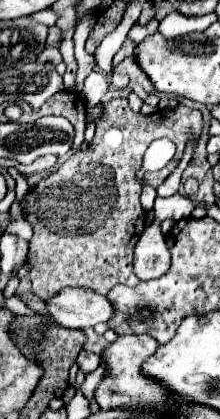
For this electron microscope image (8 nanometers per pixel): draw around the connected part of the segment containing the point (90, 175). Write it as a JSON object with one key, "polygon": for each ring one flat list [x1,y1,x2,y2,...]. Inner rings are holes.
{"polygon":[[118,97,110,99,108,103,102,103,100,121,96,121,96,137,88,145,88,149,76,151,58,171,42,179,38,187,32,189,22,203,26,219,34,227,28,255,28,267,30,267,28,275,32,281,32,291,46,301,64,287,88,287,100,295,106,295,118,283,136,285,140,279,132,271,132,251,140,233,146,227,146,213,140,209,142,187,162,185,164,179,178,167,186,145,192,139,198,139,200,133,202,133,202,113,186,105,164,109,152,115,142,115,134,113,128,107,128,99],[158,137,172,139,172,143,176,145,176,155,164,169,156,173,144,173,144,177,138,179,136,175,142,169,142,155,148,149,148,145]]}

